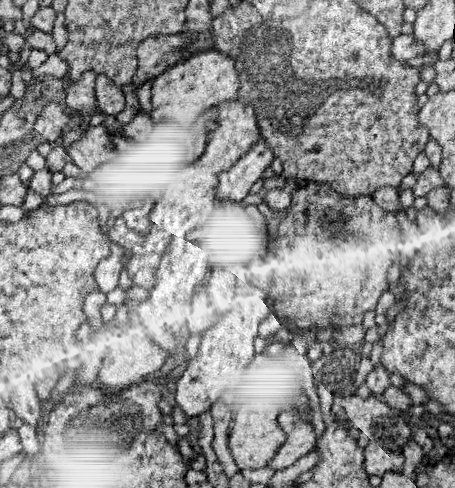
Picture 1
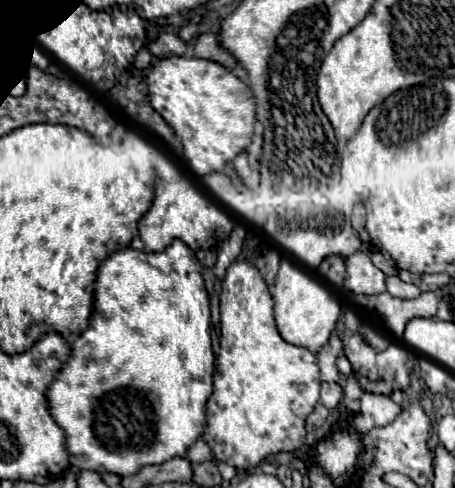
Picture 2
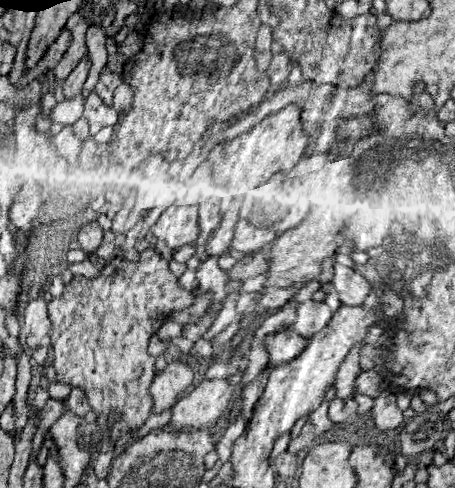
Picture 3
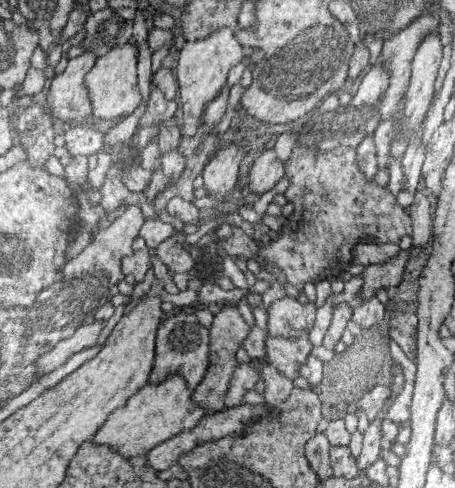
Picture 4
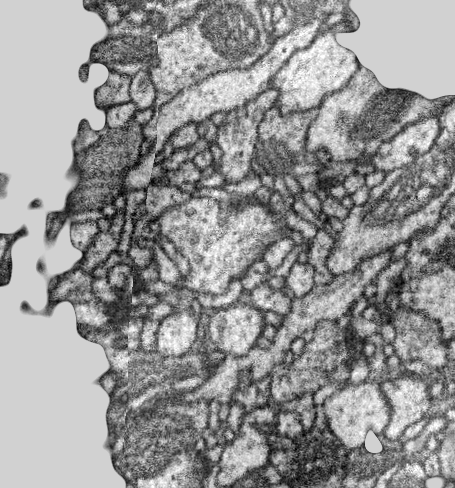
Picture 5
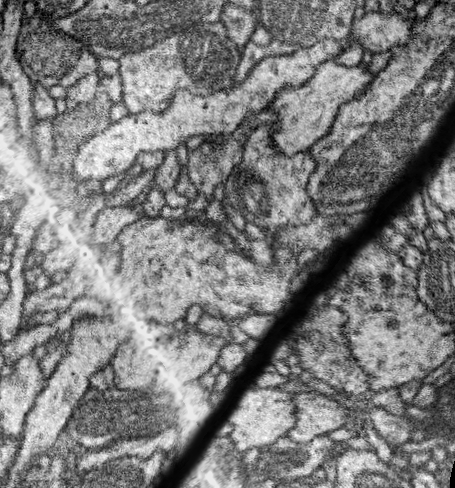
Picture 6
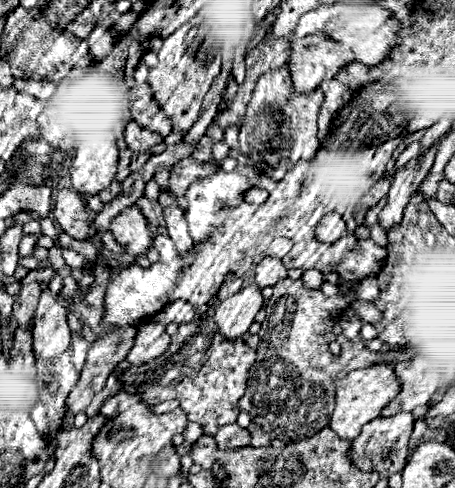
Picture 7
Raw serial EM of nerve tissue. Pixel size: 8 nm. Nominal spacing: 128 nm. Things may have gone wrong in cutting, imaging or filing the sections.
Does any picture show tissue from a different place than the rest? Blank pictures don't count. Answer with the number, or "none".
2

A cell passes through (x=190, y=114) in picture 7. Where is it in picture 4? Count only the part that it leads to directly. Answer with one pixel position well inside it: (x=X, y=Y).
(x=263, y=479)

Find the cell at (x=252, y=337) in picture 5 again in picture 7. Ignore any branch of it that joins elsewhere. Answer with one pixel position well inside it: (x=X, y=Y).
(x=235, y=316)

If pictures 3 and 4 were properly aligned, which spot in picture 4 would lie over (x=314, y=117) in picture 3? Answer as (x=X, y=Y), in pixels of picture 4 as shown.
(x=115, y=433)

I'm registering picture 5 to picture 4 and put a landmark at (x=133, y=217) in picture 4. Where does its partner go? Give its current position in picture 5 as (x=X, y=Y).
(x=323, y=293)

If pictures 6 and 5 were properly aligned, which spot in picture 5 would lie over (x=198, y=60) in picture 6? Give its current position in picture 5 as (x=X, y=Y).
(x=227, y=46)

